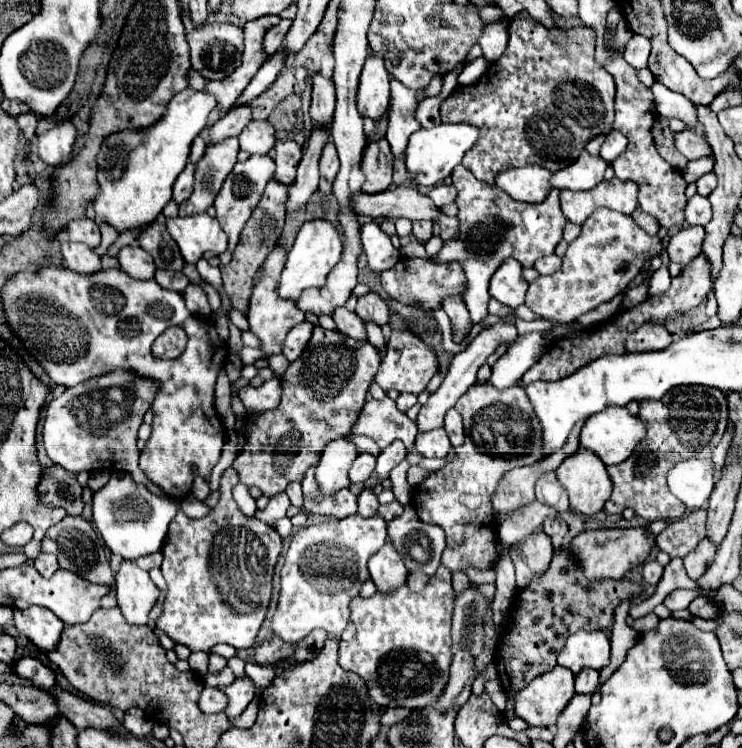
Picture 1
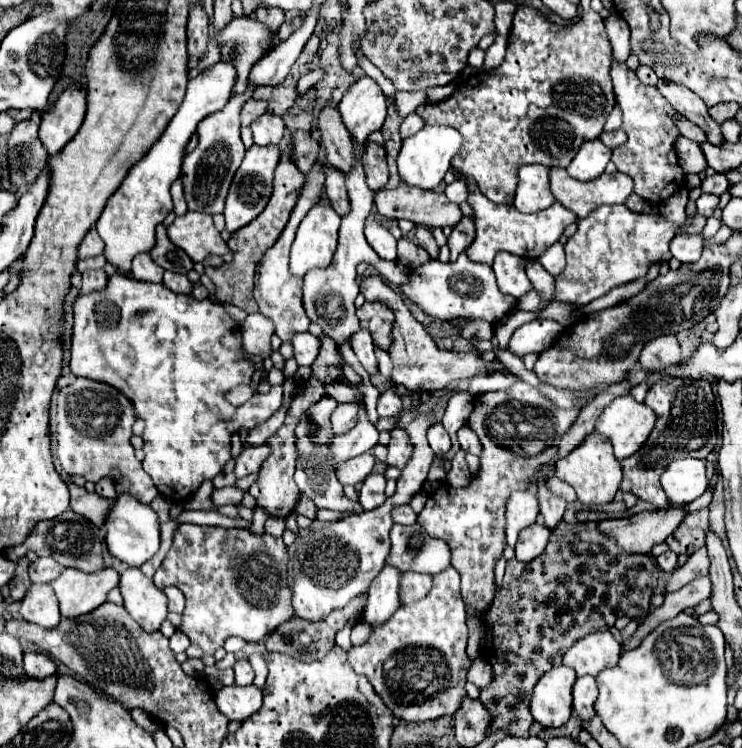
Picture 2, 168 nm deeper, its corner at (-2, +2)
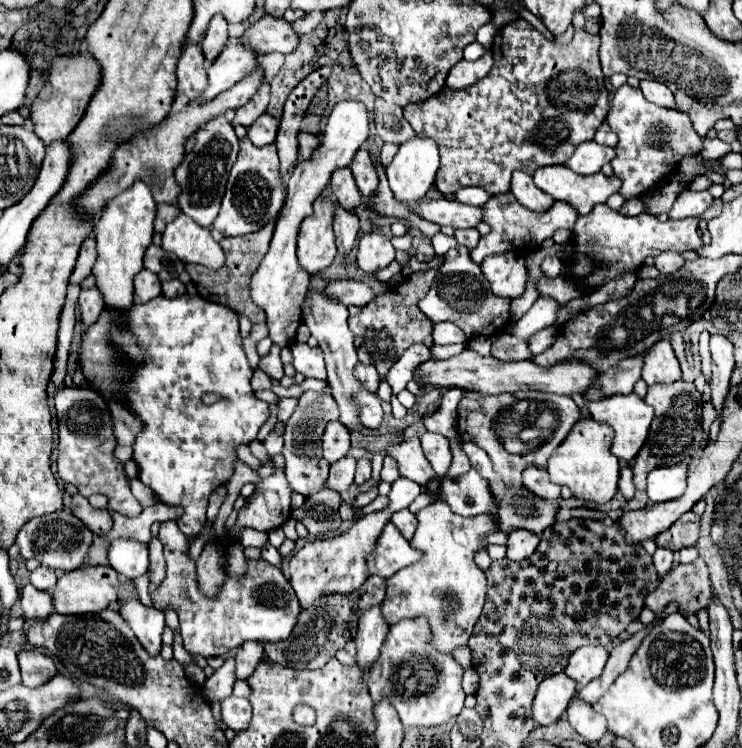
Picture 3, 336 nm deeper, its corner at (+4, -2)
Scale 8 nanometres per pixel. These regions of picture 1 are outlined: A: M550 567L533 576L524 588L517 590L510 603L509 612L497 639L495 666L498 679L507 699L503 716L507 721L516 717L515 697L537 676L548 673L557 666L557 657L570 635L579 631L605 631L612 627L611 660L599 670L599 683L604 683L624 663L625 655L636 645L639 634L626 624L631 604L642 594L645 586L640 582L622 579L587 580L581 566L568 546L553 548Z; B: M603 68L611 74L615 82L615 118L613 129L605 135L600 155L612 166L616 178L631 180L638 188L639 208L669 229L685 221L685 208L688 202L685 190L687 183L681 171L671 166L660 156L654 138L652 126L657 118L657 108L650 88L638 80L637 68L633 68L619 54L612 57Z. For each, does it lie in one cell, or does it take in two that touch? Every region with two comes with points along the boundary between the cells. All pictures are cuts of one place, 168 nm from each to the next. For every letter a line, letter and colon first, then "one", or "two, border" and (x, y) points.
A: two, border (631, 603), (625, 600), (614, 610), (612, 625)
B: two, border (612, 129), (623, 134), (627, 139), (627, 146), (623, 152), (609, 163)

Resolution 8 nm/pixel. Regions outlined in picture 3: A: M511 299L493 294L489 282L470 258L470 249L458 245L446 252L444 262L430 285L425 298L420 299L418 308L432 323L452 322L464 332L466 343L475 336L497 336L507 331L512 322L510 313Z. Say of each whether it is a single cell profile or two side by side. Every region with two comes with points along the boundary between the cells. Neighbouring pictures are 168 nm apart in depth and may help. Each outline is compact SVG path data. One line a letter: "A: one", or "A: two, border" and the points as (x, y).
A: one

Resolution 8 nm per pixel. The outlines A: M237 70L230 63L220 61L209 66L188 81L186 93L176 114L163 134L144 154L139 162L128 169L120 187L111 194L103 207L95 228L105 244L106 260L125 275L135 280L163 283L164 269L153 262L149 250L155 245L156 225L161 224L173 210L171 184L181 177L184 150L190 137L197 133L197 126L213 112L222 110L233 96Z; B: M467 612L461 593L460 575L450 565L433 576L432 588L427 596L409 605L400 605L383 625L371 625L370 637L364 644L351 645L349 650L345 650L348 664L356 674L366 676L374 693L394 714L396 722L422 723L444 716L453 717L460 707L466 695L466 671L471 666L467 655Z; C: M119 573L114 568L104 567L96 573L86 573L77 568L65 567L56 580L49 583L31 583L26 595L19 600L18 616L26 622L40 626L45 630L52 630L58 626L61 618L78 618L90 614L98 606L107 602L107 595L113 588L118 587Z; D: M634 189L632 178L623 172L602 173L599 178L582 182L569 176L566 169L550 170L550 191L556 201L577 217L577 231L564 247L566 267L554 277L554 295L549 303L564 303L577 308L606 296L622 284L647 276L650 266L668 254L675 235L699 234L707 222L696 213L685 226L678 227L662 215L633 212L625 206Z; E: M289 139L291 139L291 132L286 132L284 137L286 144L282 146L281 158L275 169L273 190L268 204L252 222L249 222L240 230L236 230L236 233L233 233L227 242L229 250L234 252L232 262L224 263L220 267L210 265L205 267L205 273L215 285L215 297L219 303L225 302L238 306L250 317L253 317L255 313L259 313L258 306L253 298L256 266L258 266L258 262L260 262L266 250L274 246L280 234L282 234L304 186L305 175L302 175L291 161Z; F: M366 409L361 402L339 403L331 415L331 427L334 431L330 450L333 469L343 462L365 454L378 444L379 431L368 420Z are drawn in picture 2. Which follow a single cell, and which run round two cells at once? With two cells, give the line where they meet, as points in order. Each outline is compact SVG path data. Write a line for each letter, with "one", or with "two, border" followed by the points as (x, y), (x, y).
A: two, border (148, 252), (141, 251), (131, 261), (129, 274)
B: one
C: two, border (49, 583), (58, 604), (58, 611), (63, 617)
D: two, border (624, 204), (603, 204), (595, 208), (588, 215), (577, 219)
E: one
F: two, border (362, 407), (358, 410), (357, 421), (354, 426), (344, 433), (334, 435)

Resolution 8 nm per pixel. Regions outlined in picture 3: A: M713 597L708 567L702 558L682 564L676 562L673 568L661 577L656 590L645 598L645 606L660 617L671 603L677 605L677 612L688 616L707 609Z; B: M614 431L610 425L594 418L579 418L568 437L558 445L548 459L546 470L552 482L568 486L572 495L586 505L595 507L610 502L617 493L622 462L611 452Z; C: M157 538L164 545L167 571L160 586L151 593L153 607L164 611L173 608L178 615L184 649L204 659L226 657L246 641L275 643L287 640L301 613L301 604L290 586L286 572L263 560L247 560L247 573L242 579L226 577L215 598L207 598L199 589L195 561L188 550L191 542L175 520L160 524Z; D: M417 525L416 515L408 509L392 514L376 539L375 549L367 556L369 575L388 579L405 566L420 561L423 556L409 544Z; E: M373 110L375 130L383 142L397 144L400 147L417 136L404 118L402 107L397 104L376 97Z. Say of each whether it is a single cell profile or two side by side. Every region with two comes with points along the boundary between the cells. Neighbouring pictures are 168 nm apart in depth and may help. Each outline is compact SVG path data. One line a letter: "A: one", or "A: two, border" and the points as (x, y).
A: one
B: one
C: one
D: two, border (391, 521), (399, 531), (408, 541)
E: one

